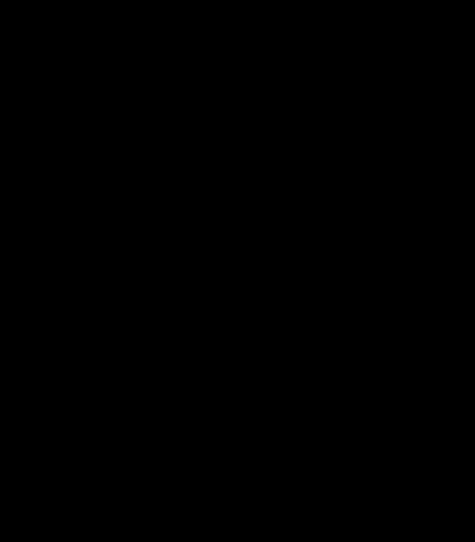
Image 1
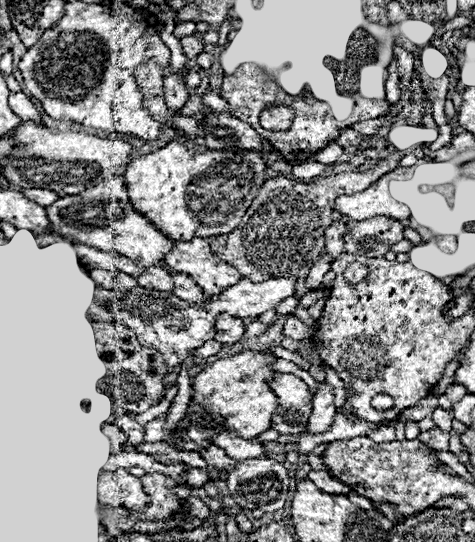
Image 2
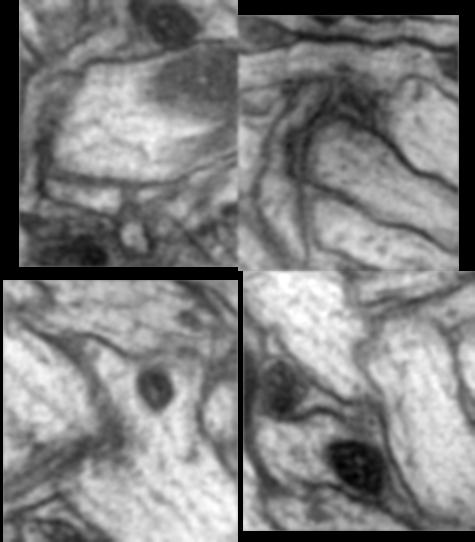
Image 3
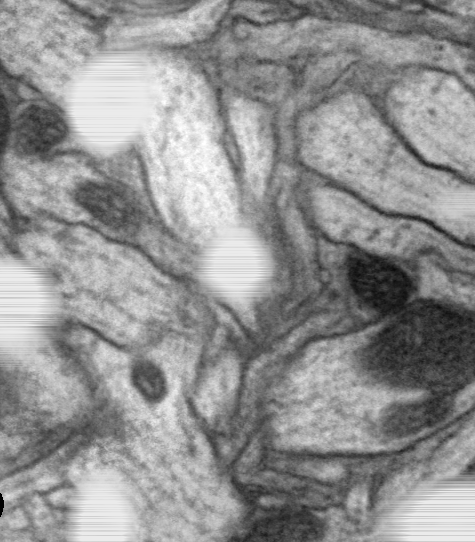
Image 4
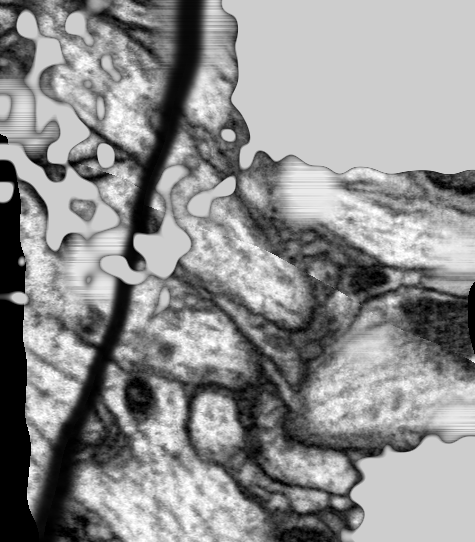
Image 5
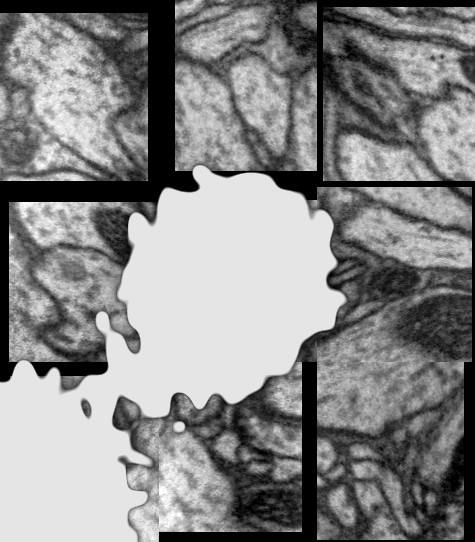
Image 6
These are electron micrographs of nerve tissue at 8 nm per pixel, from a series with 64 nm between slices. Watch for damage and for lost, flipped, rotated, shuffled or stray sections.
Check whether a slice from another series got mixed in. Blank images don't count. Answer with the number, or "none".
2

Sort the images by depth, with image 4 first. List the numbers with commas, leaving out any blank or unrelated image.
4, 3, 6, 5

